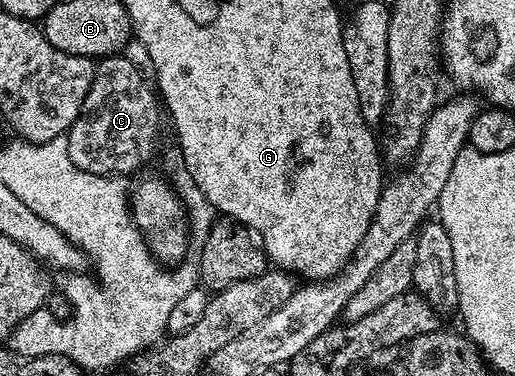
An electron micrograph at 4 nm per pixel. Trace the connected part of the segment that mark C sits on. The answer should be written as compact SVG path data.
M125 55L100 57L93 69L91 90L87 90L83 110L67 133L67 150L71 162L75 162L79 170L87 170L96 176L116 176L139 171L157 152L157 139L161 136L161 128L157 123L160 122L161 116L163 120L163 108L159 103L158 93L151 87L147 77L133 66Z

